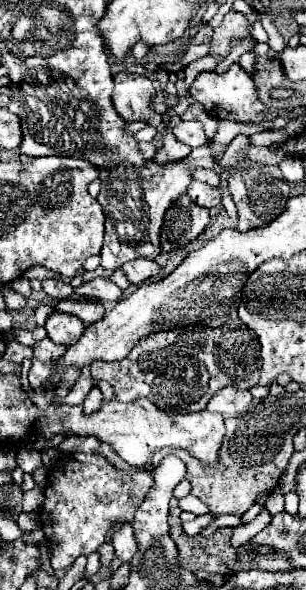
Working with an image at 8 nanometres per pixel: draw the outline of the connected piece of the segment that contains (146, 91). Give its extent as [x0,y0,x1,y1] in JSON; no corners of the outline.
[113,71,163,127]

